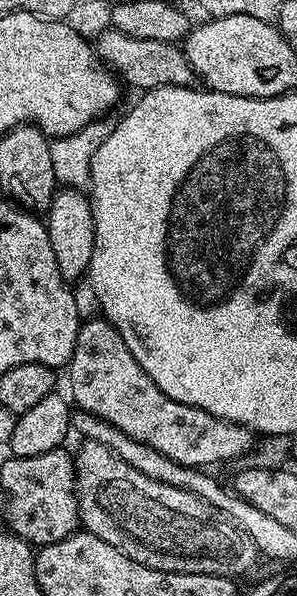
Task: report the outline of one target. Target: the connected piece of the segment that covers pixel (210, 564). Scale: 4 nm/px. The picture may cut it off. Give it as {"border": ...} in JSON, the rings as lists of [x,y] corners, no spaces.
{"border":[[[84,440],[82,444],[73,453],[73,477],[77,482],[79,520],[86,532],[97,535],[97,539],[105,539],[105,543],[129,555],[129,559],[157,571],[204,573],[235,579],[238,573],[253,568],[255,560],[260,560],[261,554],[253,539],[249,539],[249,535],[245,535],[242,528],[220,509],[214,509],[189,491],[151,479],[149,475],[137,471],[137,467],[129,467],[129,463],[122,461],[112,449],[101,443]]]}

